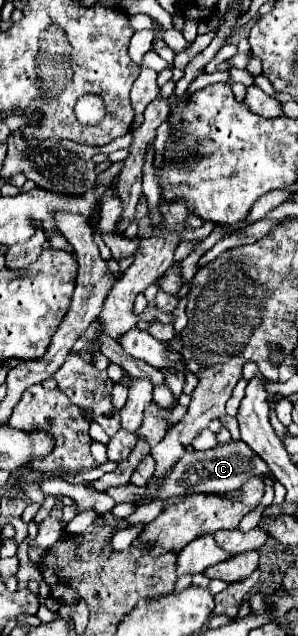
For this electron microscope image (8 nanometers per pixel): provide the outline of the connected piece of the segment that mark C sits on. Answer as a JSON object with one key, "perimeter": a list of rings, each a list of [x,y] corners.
{"perimeter":[[[230,440],[222,446],[214,446],[204,452],[186,452],[170,470],[166,476],[162,488],[160,488],[160,498],[168,496],[178,496],[178,494],[194,494],[194,492],[204,492],[204,494],[224,494],[228,490],[240,488],[246,480],[254,476],[266,476],[270,474],[270,468],[264,460],[246,446],[242,440]]]}

